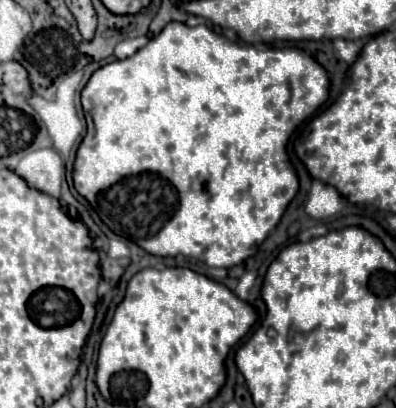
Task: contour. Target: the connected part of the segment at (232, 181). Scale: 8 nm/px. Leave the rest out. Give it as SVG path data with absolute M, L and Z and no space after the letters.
M168 23L150 43L138 49L132 57L112 61L92 73L90 81L82 89L82 111L88 123L86 137L82 139L74 159L74 189L90 203L98 217L118 235L134 241L138 247L156 257L192 257L208 267L234 267L240 265L250 247L260 245L266 235L278 225L288 203L298 191L298 179L292 171L286 155L286 143L292 131L310 117L328 97L330 79L326 71L304 51L292 47L273 48L258 45L238 44L214 33L206 25L186 27L184 23Z

